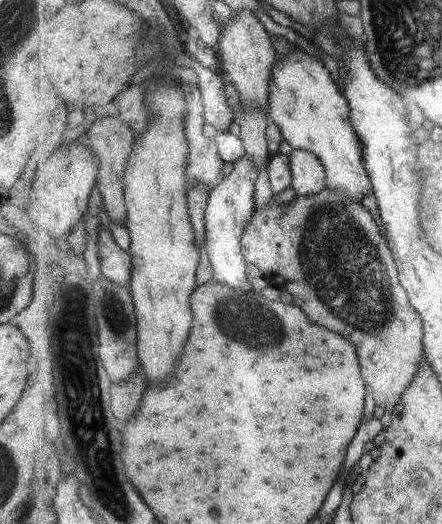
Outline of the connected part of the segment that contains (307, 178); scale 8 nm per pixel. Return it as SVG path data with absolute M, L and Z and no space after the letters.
M296 149L290 156L294 178L292 188L298 196L314 196L327 189L326 168L314 152Z

